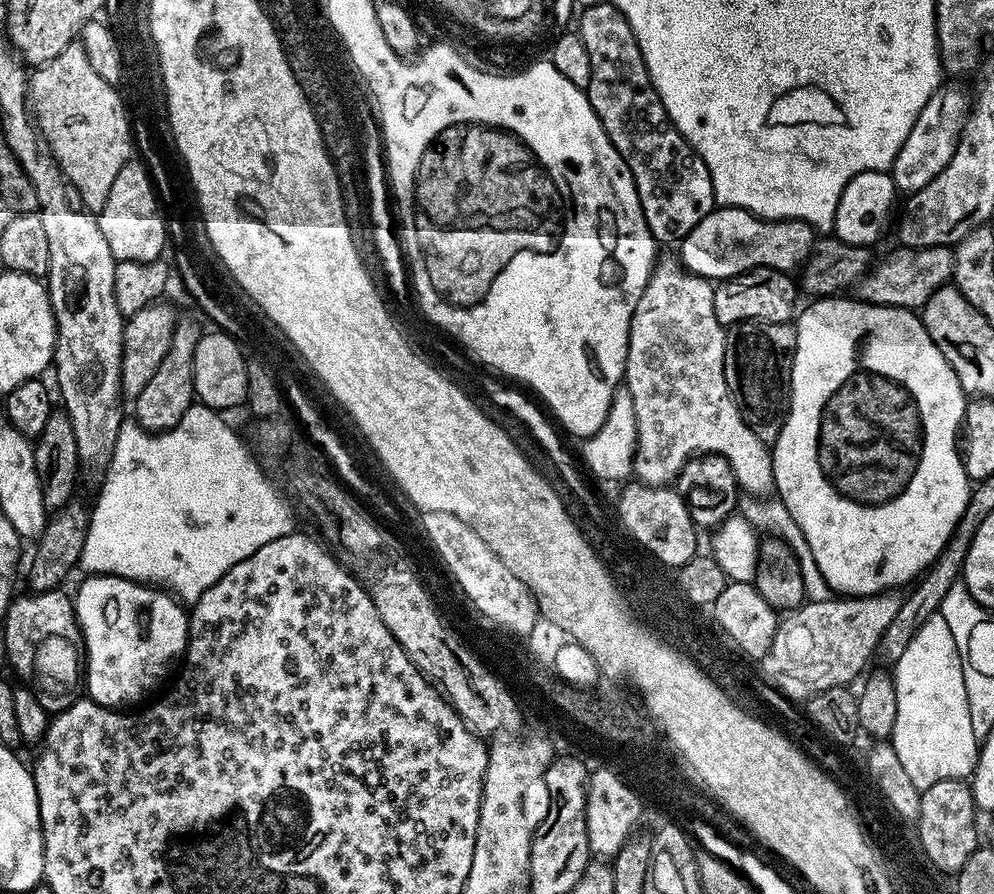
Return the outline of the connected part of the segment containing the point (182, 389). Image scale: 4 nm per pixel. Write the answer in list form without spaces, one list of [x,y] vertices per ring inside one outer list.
[[[177,319],[176,329],[170,338],[170,348],[166,350],[166,358],[162,358],[162,366],[154,370],[154,378],[146,382],[146,390],[134,398],[136,414],[134,420],[145,431],[150,433],[164,432],[178,426],[182,414],[194,403],[194,350],[198,346],[202,328],[192,320]]]

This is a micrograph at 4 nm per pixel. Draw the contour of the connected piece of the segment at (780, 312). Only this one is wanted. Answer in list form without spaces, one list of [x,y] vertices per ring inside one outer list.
[[[751,268],[749,272],[732,276],[715,285],[714,314],[718,314],[718,322],[725,326],[761,320],[787,324],[798,312],[796,292],[797,281],[789,273],[779,272],[776,268]]]

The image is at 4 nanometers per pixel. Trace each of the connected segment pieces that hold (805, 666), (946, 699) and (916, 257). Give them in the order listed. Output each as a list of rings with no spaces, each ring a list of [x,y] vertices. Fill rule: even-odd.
[[[888,590],[885,592],[877,592],[873,596],[859,596],[859,597],[841,597],[841,596],[829,596],[824,601],[807,601],[802,604],[799,608],[791,611],[787,616],[789,616],[785,621],[784,619],[777,625],[776,634],[774,642],[770,646],[770,650],[764,655],[763,659],[760,661],[760,670],[763,677],[768,680],[773,687],[779,689],[783,692],[787,698],[793,702],[806,702],[809,697],[814,693],[820,692],[826,689],[832,689],[837,687],[845,687],[851,685],[851,681],[856,679],[860,672],[865,668],[866,664],[869,662],[873,652],[879,649],[881,634],[886,630],[887,626],[890,626],[890,621],[898,614],[898,610],[901,609],[901,602],[903,597],[896,593],[895,591]]]
[[[938,614],[926,618],[918,634],[910,638],[910,646],[894,662],[894,668],[898,718],[890,743],[910,782],[923,790],[934,786],[934,782],[968,780],[976,771],[978,741],[970,726],[960,651],[950,626],[946,626],[946,618]]]
[[[897,247],[897,252],[892,252],[889,256],[884,256],[875,261],[874,267],[867,272],[855,285],[854,296],[857,300],[862,300],[866,304],[884,304],[887,308],[906,308],[909,310],[923,309],[924,304],[939,288],[952,280],[952,267],[956,261],[953,249],[947,248],[906,248]]]

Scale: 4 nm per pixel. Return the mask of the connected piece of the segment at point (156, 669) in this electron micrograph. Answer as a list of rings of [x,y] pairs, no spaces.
[[[88,574],[83,577],[85,580],[81,582],[80,589],[77,592],[74,592],[74,603],[76,606],[76,621],[78,622],[78,626],[80,627],[80,639],[82,641],[82,656],[83,656],[83,664],[82,664],[82,680],[83,683],[86,685],[86,696],[87,699],[94,701],[95,704],[100,704],[104,708],[114,708],[117,710],[123,709],[125,706],[132,706],[128,704],[136,704],[139,705],[141,701],[140,699],[143,698],[147,692],[152,692],[155,690],[156,687],[159,686],[160,683],[164,680],[164,675],[168,672],[168,667],[171,666],[172,660],[179,661],[181,657],[184,655],[184,649],[188,646],[188,617],[189,613],[186,611],[185,605],[181,603],[177,597],[169,594],[167,591],[161,590],[159,587],[156,586],[149,586],[147,583],[144,582],[137,582],[135,580],[127,580],[125,577],[118,577],[118,576],[107,576],[107,575],[95,575],[95,574]]]

